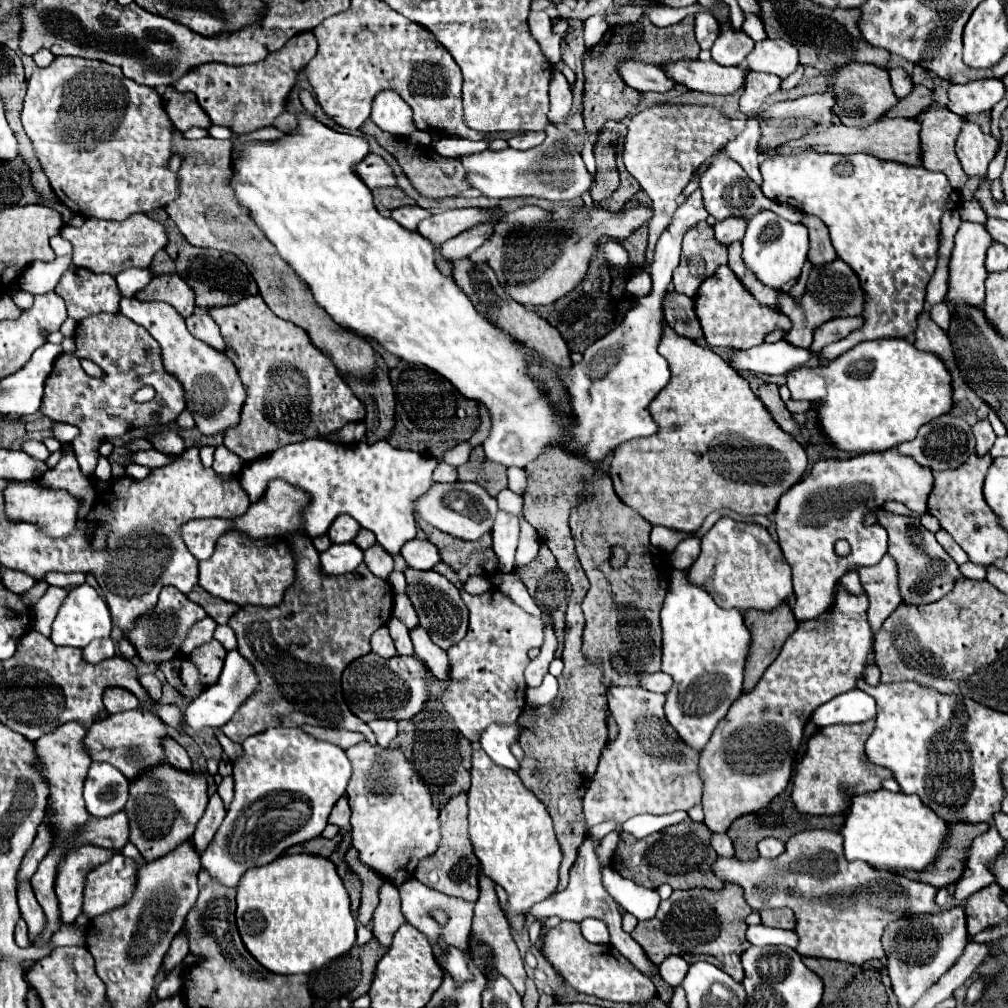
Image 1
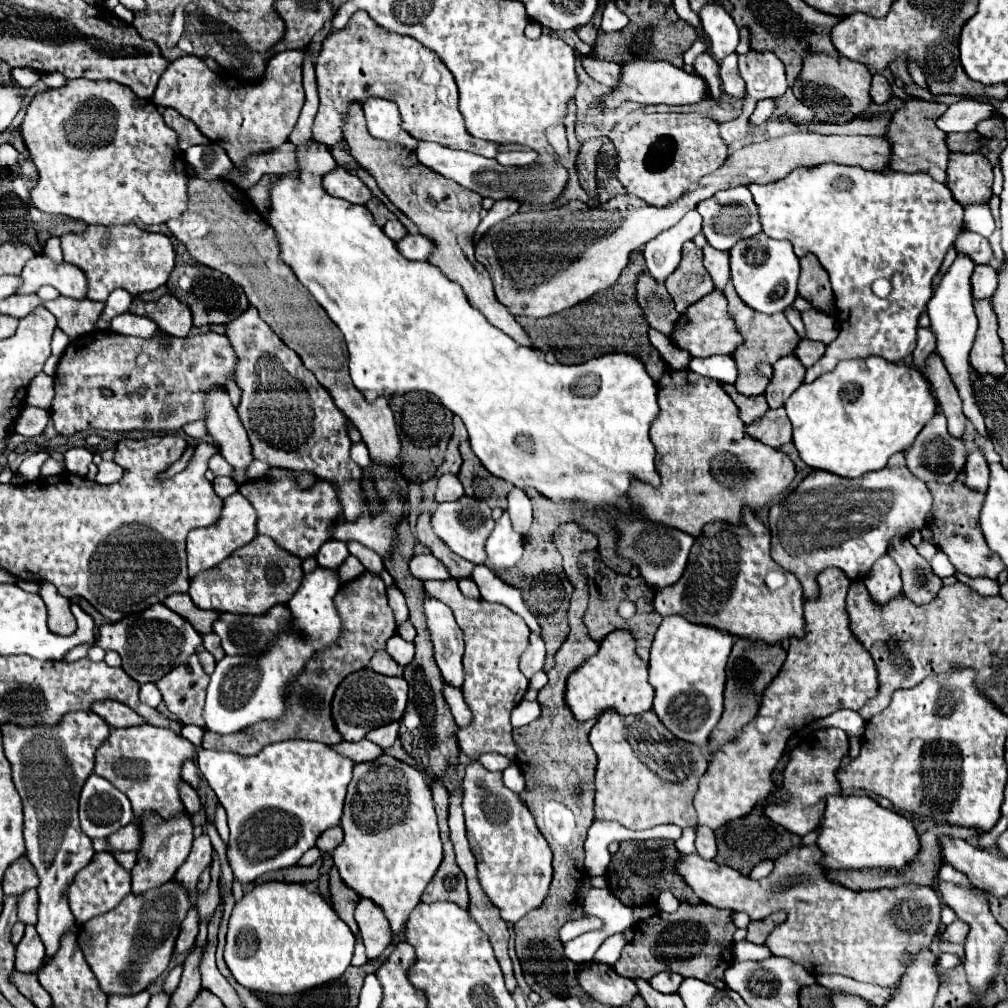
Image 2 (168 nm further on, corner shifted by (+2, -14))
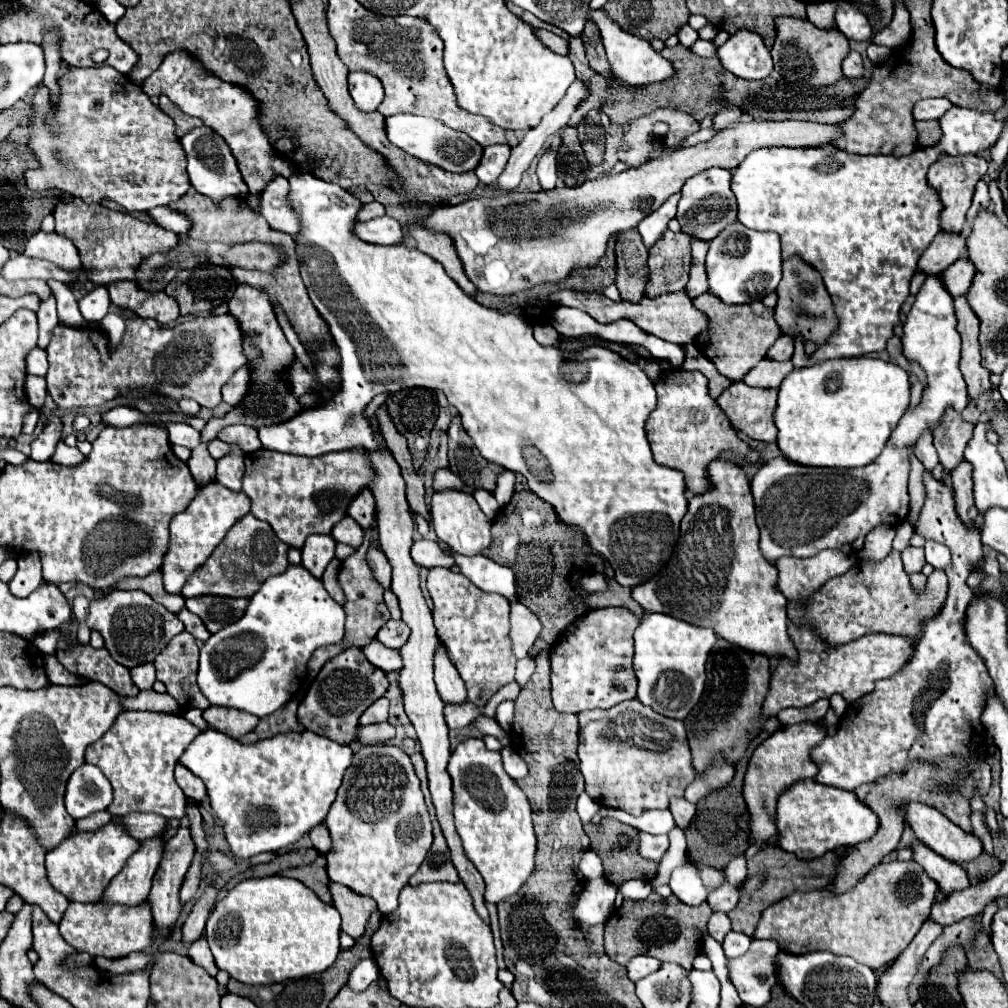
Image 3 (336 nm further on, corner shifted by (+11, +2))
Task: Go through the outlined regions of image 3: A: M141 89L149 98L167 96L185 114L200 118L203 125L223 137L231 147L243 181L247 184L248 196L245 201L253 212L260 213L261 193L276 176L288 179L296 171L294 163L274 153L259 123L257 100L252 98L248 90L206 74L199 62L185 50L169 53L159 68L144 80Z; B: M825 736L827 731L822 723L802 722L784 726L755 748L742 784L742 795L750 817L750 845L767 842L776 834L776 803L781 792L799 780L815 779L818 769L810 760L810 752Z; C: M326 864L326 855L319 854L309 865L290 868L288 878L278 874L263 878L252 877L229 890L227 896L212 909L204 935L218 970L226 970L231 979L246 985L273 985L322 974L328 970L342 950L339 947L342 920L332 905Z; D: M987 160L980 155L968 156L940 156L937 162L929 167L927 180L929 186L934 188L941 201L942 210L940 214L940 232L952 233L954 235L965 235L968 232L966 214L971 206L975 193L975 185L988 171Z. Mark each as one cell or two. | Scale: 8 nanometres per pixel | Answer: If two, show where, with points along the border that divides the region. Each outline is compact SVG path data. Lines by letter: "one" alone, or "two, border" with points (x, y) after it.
A: one
B: one
C: two, border (288, 877), (297, 879), (323, 901), (331, 904)
D: one

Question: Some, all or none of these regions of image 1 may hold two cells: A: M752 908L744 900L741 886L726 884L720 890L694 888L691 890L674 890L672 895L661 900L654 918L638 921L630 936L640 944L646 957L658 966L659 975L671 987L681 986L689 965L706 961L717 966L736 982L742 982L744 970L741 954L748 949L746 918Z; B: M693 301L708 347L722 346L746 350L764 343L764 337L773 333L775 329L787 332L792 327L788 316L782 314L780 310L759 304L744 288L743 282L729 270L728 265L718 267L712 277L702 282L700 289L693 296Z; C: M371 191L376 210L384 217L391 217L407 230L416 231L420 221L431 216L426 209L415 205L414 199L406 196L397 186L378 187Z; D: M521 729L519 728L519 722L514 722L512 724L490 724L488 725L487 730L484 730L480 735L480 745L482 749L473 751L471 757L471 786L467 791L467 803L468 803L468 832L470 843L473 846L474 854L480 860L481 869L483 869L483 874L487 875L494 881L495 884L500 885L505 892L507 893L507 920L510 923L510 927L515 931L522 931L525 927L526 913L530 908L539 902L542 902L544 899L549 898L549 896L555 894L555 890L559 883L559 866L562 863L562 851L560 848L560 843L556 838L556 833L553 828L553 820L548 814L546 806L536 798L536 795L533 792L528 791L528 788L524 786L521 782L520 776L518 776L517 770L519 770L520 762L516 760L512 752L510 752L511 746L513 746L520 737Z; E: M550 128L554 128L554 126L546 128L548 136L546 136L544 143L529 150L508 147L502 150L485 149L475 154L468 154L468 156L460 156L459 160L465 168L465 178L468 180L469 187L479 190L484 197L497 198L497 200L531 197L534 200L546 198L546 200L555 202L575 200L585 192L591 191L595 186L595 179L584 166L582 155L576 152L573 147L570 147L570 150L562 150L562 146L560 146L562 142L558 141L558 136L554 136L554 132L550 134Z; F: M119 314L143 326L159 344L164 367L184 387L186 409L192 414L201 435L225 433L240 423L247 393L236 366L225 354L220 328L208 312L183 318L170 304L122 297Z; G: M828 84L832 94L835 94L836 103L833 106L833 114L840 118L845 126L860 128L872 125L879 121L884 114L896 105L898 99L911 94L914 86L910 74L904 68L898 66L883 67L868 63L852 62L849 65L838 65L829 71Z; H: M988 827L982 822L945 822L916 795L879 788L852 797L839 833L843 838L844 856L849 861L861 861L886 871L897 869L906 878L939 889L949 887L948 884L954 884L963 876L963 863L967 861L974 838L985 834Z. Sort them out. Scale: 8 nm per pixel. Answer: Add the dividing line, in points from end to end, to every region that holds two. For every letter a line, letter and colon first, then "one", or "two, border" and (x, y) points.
A: two, border (689, 964), (679, 955), (672, 954), (665, 957), (657, 965)
B: one
C: two, border (414, 205), (399, 205), (390, 213), (391, 216)
D: two, border (483, 748), (483, 751), (498, 765), (516, 772)
E: one
F: two, border (185, 318), (185, 326), (193, 335), (224, 353)
G: two, border (887, 69), (892, 92), (898, 98)
H: two, border (948, 822), (945, 842), (934, 862), (918, 872), (910, 868), (906, 868), (902, 872)

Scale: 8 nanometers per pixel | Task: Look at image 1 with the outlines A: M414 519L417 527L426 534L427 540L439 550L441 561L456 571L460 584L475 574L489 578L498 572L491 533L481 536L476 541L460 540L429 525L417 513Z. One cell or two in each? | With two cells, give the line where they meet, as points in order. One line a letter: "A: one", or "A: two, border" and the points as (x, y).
A: one

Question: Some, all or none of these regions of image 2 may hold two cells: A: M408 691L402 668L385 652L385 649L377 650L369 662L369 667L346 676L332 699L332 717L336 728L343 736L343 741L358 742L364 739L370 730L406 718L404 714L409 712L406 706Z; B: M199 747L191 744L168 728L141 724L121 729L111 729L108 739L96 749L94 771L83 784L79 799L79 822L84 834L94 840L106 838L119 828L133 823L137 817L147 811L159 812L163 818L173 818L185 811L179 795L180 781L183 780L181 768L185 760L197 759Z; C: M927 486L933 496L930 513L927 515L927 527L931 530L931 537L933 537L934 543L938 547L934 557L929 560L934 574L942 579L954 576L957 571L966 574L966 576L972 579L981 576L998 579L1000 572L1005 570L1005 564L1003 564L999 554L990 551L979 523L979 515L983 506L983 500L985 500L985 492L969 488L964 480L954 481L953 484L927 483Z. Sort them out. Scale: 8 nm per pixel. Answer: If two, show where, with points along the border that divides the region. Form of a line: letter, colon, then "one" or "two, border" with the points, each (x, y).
A: two, border (369, 666), (371, 669), (385, 675), (401, 674)
B: two, border (93, 773), (105, 777), (127, 797), (136, 817)
C: two, border (938, 549), (947, 556), (956, 570)

